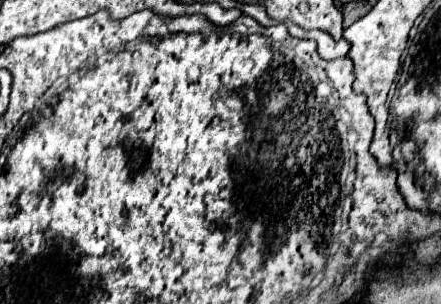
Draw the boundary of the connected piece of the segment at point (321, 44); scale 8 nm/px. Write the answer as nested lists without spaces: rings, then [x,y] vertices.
[[[289,19],[283,21],[283,23],[287,23],[287,29],[289,29],[289,33],[291,33],[293,37],[297,37],[297,39],[313,39],[313,41],[317,43],[317,47],[319,47],[319,55],[321,55],[323,59],[327,59],[327,61],[341,59],[341,57],[345,57],[345,55],[349,53],[349,43],[347,43],[345,39],[335,41],[335,39],[333,39],[329,33],[325,33],[325,31],[305,31],[305,29],[293,25]]]

